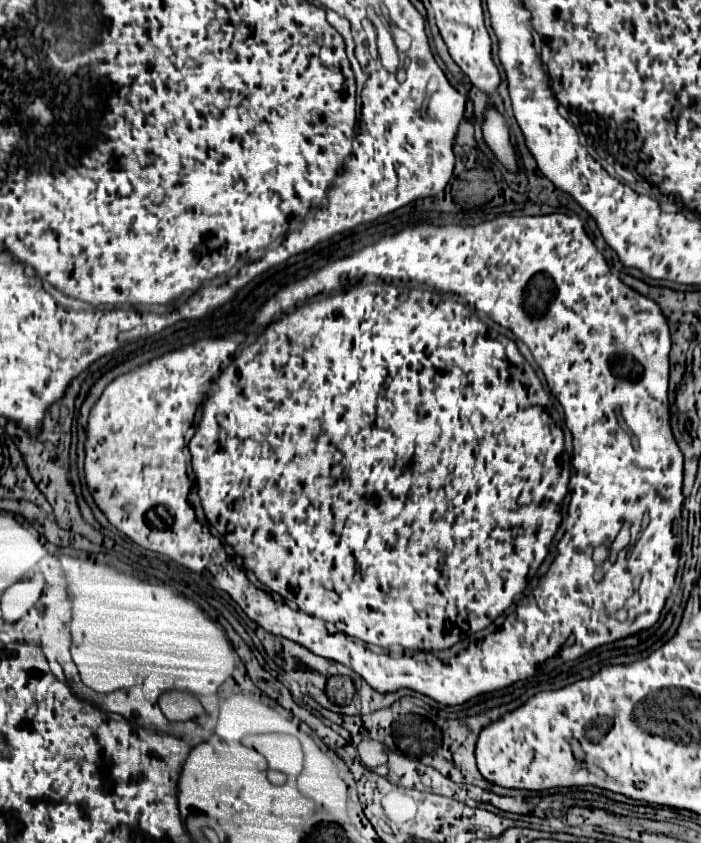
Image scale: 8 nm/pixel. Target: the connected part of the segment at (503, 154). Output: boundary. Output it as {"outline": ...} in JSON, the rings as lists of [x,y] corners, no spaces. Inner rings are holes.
{"outline":[[[488,109],[484,125],[482,125],[482,131],[484,131],[484,139],[486,139],[488,147],[494,151],[498,161],[510,173],[516,173],[518,171],[518,161],[516,161],[514,149],[510,145],[510,133],[508,133],[508,125],[506,125],[504,117],[498,111]]]}

